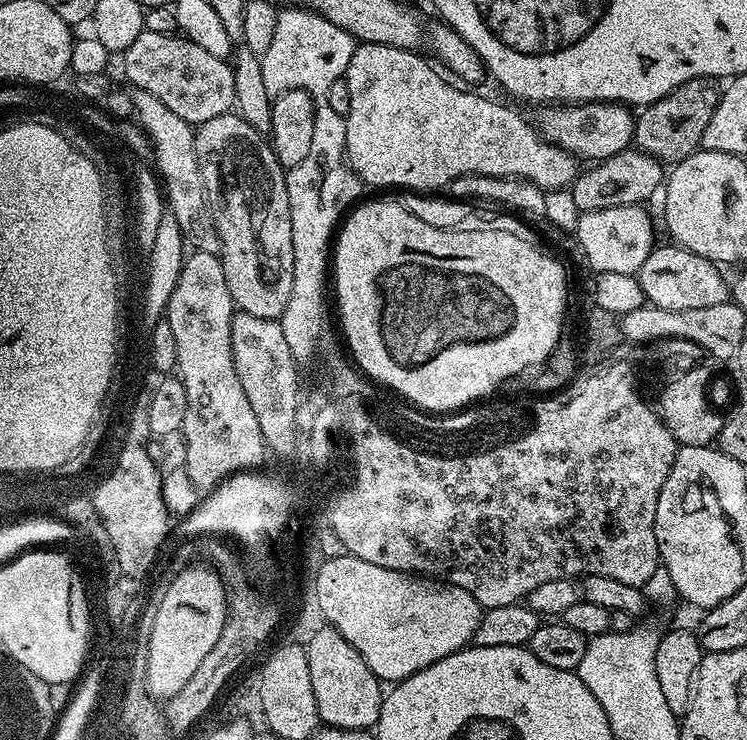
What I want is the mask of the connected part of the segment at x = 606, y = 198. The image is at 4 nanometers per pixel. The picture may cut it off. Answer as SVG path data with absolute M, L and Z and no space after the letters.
M639 150L619 152L610 158L593 163L589 172L581 171L570 185L574 206L582 212L606 210L610 206L643 205L661 191L666 180L666 168L653 156Z

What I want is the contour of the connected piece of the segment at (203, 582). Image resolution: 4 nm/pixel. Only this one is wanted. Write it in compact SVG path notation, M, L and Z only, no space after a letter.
M193 566L182 569L169 579L169 588L165 597L161 599L156 616L151 617L152 632L147 633L149 640L149 666L146 669L148 679L148 693L157 701L167 702L172 699L186 682L190 682L190 677L194 675L194 670L198 670L198 665L206 654L210 654L210 649L214 642L218 642L218 634L222 634L224 620L228 617L228 595L224 592L224 583L220 580L220 575L211 566Z

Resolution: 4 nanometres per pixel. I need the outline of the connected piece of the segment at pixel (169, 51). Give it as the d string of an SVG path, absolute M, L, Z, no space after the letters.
M145 30L122 53L122 60L124 76L133 89L141 88L154 94L188 124L199 126L210 122L210 118L233 111L236 103L233 65L202 50L202 46L190 42L182 34Z

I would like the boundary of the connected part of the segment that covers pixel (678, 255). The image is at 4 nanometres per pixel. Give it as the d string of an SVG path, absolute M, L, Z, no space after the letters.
M675 242L653 247L642 262L638 273L645 301L662 310L702 310L706 306L727 304L730 300L730 280L723 276L721 265L681 248Z

